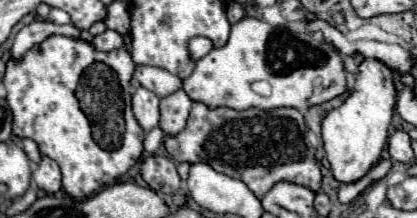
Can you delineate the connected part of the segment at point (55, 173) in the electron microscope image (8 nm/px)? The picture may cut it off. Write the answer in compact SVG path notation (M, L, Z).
M43 156L39 170L33 172L33 178L35 178L37 186L47 194L55 194L61 190L61 170L59 170L57 162L53 162L47 156Z

